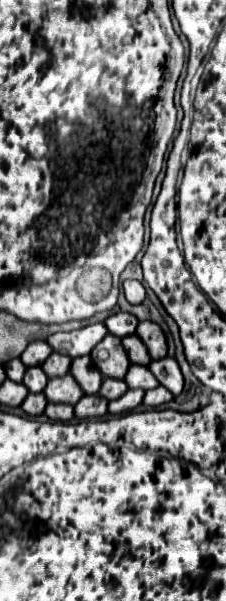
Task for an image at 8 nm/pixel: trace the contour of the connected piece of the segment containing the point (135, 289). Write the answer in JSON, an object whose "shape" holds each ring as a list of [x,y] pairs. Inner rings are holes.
{"shape":[[[125,280],[123,292],[125,292],[125,298],[129,304],[141,304],[145,300],[145,288],[137,280]]]}

